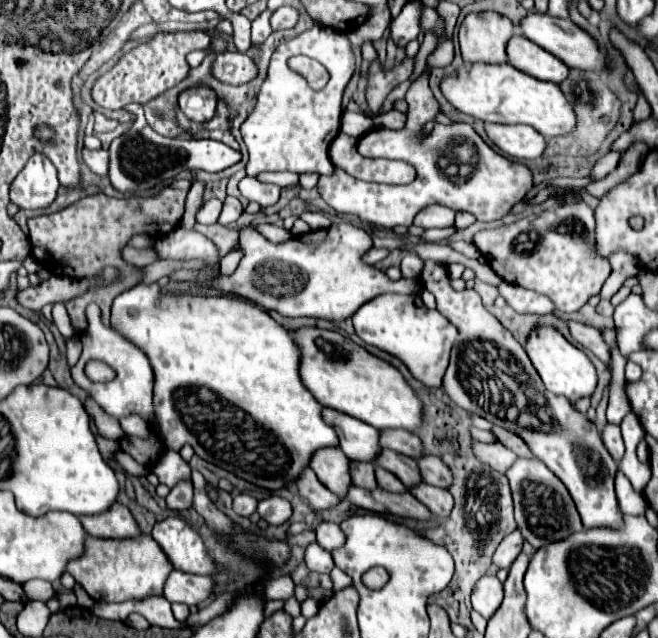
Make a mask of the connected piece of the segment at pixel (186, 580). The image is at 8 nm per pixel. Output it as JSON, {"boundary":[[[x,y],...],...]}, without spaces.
{"boundary":[[[172,570],[168,582],[164,584],[164,596],[170,602],[182,602],[188,606],[196,606],[198,602],[206,600],[212,592],[212,578],[184,574],[180,570]]]}

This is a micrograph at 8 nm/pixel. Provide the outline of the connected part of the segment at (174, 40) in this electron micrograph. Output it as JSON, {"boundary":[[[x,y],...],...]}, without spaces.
{"boundary":[[[204,30],[192,32],[158,32],[152,40],[138,44],[130,52],[126,52],[114,68],[110,68],[104,76],[100,76],[92,86],[92,100],[108,110],[124,108],[130,102],[146,104],[148,100],[168,92],[176,84],[180,84],[190,66],[186,64],[186,54],[192,50],[202,50],[210,42],[210,34]]]}

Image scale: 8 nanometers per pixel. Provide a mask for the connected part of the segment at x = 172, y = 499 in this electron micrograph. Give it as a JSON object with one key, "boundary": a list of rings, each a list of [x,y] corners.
{"boundary":[[[180,482],[176,484],[170,494],[166,496],[166,506],[174,512],[188,510],[192,506],[192,482]]]}

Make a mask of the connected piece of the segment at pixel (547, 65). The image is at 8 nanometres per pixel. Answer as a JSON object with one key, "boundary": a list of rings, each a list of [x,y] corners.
{"boundary":[[[514,34],[508,40],[508,62],[538,80],[548,80],[554,84],[560,84],[568,76],[568,66],[562,60],[550,52],[544,52],[522,34]]]}

